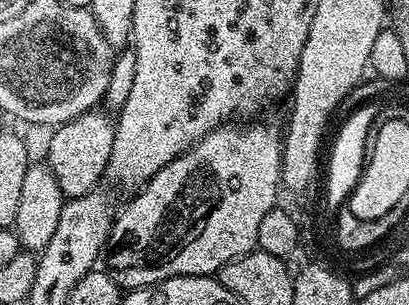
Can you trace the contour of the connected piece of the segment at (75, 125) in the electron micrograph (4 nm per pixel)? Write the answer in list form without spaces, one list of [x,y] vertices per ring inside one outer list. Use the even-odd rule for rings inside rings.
[[[91,110],[80,114],[75,120],[70,120],[66,124],[57,125],[51,131],[54,133],[50,136],[50,145],[46,148],[44,160],[45,163],[49,164],[52,174],[56,174],[56,182],[60,186],[63,197],[86,196],[99,187],[98,183],[103,183],[106,167],[112,154],[115,121],[105,111],[102,111],[103,113],[98,111],[102,110]]]

